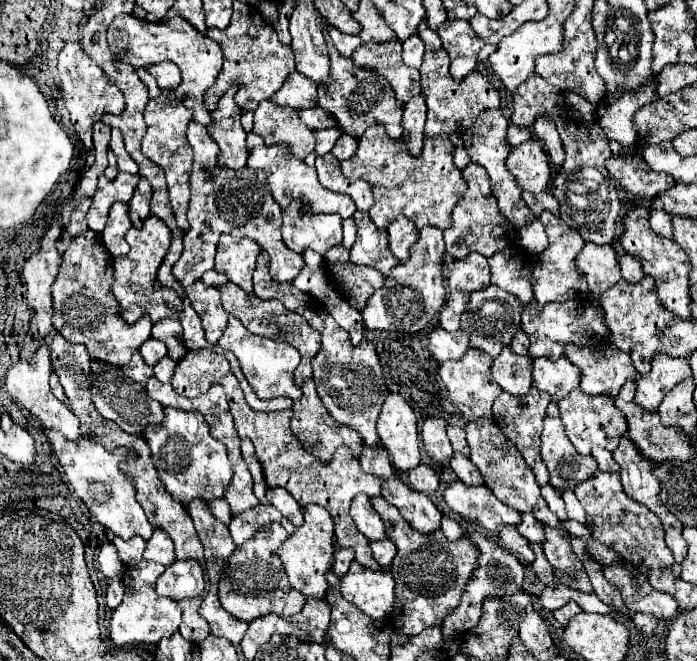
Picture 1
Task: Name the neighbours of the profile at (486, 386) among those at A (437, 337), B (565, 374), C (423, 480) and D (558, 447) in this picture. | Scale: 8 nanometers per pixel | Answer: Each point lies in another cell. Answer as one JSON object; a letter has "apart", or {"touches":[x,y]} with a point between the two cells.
{"A":{"touches":[455,359]},"B":"apart","C":"apart","D":"apart"}

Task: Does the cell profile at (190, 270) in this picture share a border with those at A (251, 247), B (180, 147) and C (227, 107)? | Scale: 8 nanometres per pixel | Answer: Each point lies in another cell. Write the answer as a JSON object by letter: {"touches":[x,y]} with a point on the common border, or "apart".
{"A":{"touches":[233,235]},"B":{"touches":[190,174]},"C":{"touches":[218,153]}}

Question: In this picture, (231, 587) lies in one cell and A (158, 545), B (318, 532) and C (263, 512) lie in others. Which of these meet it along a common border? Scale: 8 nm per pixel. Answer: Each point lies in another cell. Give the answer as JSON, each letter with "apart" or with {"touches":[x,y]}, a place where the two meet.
{"A":"apart","B":{"touches":[285,570]},"C":{"touches":[258,530]}}

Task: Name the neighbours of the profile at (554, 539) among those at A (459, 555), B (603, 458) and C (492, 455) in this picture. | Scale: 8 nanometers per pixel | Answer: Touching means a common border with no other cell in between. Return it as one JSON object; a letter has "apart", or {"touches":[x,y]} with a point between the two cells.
{"A":"apart","B":"apart","C":{"touches":[550,525]}}

